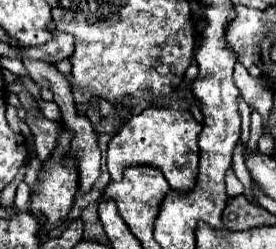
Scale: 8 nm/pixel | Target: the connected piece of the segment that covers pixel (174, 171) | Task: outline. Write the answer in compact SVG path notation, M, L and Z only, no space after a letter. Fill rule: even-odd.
M149 107L139 115L133 115L109 141L107 167L111 179L121 181L125 167L151 165L165 175L171 189L175 191L193 189L199 169L199 133L201 123L197 123L189 111L169 107Z

